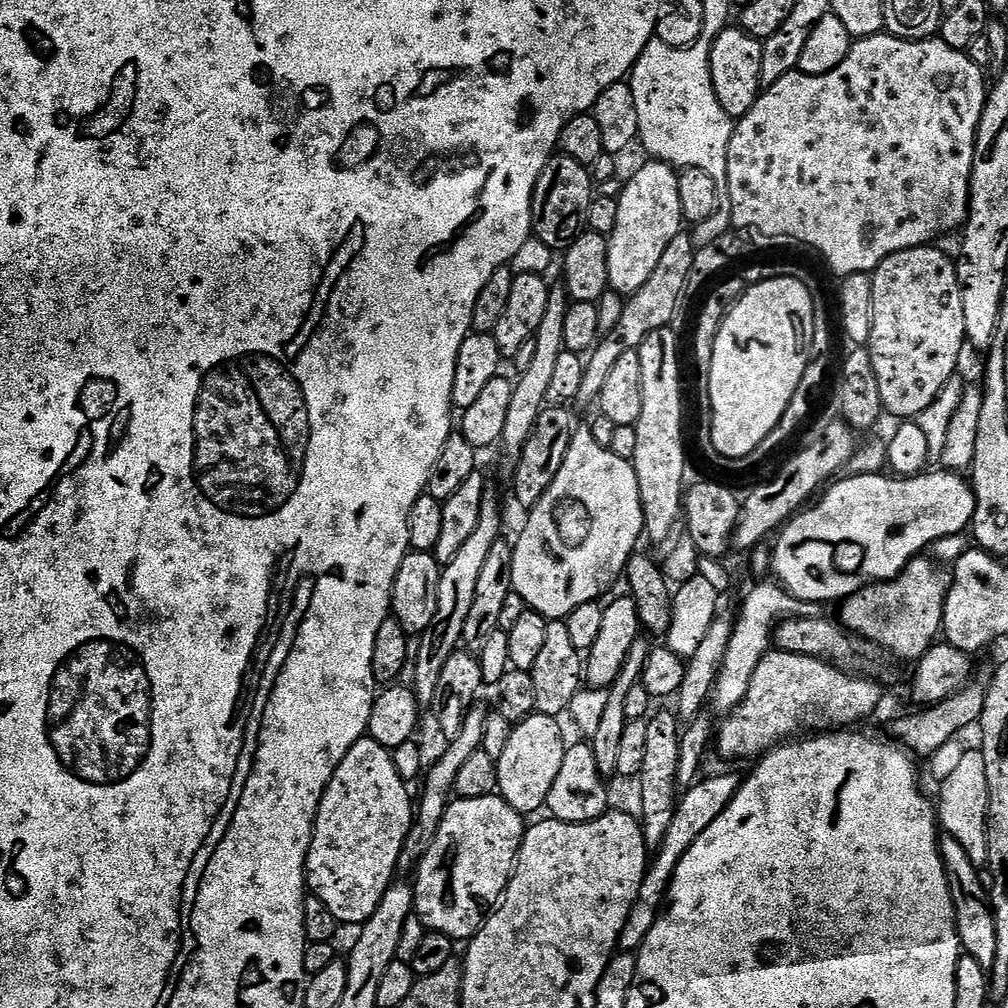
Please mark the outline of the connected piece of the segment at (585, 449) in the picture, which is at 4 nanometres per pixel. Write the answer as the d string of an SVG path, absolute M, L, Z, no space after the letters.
M577 427L572 433L572 441L566 450L566 458L562 462L562 470L558 470L558 478L554 478L554 482L550 482L550 490L546 490L542 494L542 498L527 513L528 521L524 524L524 529L520 532L520 537L514 540L512 544L512 591L518 593L525 602L525 605L531 611L542 614L544 619L564 620L578 606L590 604L599 601L600 595L615 582L620 580L622 573L625 571L629 557L637 551L640 538L645 535L644 518L642 500L639 497L638 480L635 477L635 467L631 460L620 458L614 454L610 448L598 446L598 442L594 442L591 427Z

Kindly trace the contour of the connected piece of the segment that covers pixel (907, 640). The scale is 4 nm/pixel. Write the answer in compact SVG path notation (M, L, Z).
M914 558L892 580L873 582L864 585L859 592L848 596L839 605L838 619L850 632L856 632L859 636L866 637L873 644L883 648L889 657L897 656L900 660L915 662L924 655L924 651L937 643L941 635L943 622L944 603L947 600L949 585L940 581L940 572L932 560Z

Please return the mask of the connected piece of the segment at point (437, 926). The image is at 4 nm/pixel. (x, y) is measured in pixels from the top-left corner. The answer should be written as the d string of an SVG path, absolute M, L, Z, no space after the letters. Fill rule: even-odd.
M499 794L483 796L482 798L470 798L469 800L456 798L449 803L446 814L442 818L442 826L438 826L438 834L434 838L434 842L426 850L426 854L420 859L419 865L414 872L414 875L416 875L416 880L414 879L414 912L420 916L421 922L424 923L427 931L446 934L454 942L460 942L460 940L461 942L467 942L476 935L476 932L483 926L490 913L499 904L500 897L508 889L508 879L512 877L512 869L516 866L516 856L520 853L520 843L524 841L526 831L524 820L525 817L516 812L514 806L507 804L503 796Z

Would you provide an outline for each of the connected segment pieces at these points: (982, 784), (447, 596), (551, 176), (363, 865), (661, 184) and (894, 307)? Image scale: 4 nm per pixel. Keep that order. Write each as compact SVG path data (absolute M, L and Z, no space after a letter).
M966 750L950 777L938 784L938 824L954 838L977 866L987 865L986 858L986 758L979 750Z
M485 491L482 498L482 514L478 514L478 527L470 539L454 554L452 561L443 565L438 582L438 602L434 610L434 622L426 626L426 630L419 633L420 645L415 645L414 659L410 664L412 681L410 687L416 694L416 701L421 706L430 706L438 690L438 677L442 675L442 666L446 666L446 658L454 654L461 647L464 639L466 617L470 614L470 605L474 603L474 590L478 586L478 574L482 574L482 565L490 554L490 546L501 539L500 532L500 500L492 493Z
M554 154L546 162L532 195L532 236L546 242L553 250L563 249L572 243L582 231L586 206L594 195L591 171L574 158Z
M362 738L358 742L354 742L354 746L350 746L346 758L342 758L338 770L334 770L334 774L326 786L324 797L320 803L320 809L316 815L316 828L312 831L312 844L308 847L306 888L311 895L322 898L322 902L326 902L326 910L330 910L330 914L334 914L334 918L341 925L356 924L355 926L363 926L374 914L374 910L378 910L378 902L382 902L386 890L392 887L394 883L394 877L392 877L392 875L394 875L395 872L398 872L402 846L408 837L408 831L412 825L412 818L414 815L414 796L411 796L411 794L408 793L408 788L409 785L401 778L398 774L398 770L394 766L391 751L370 738Z
M649 159L632 177L626 180L618 197L618 222L614 222L612 235L608 237L608 287L627 298L638 291L650 278L654 266L662 259L662 253L674 237L681 235L680 224L685 223L682 202L678 199L678 172L670 164Z
M921 246L919 248L907 248L901 252L890 254L875 272L871 273L872 289L874 290L874 314L872 315L872 325L870 326L870 338L867 342L870 362L874 366L874 374L878 377L878 391L882 393L882 406L887 415L897 416L895 419L900 422L908 422L917 418L934 400L944 385L949 382L950 378L957 375L960 364L960 351L966 348L966 337L964 334L965 322L962 318L962 294L958 286L958 274L953 257L947 256L944 252L939 252L936 246Z

